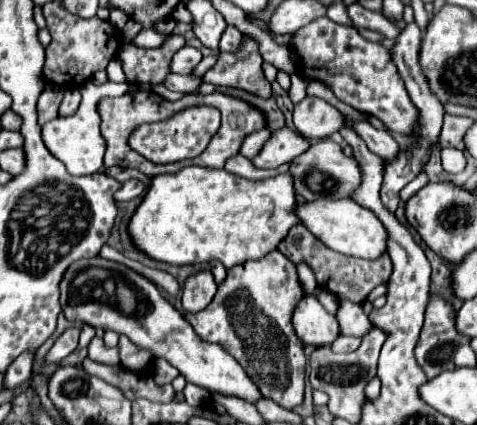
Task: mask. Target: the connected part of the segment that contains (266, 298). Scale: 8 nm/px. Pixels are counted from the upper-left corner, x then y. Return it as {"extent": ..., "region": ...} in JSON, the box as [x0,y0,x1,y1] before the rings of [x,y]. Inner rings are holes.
{"extent":[185,251,305,409],"region":[[[271,251],[259,261],[231,267],[225,281],[217,287],[211,305],[203,311],[187,313],[185,319],[201,339],[219,343],[233,355],[263,397],[285,409],[293,409],[303,401],[305,379],[303,343],[297,339],[291,325],[293,307],[299,303],[301,295],[305,293],[297,279],[295,265],[279,251]]]}

